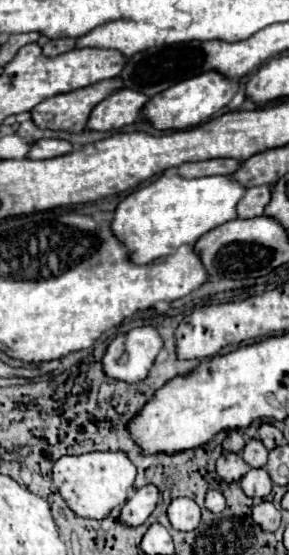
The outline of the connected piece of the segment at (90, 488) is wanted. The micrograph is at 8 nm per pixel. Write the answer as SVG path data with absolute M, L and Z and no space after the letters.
M89 452L79 456L61 456L53 464L53 484L67 506L81 518L103 520L115 506L125 504L127 490L135 482L135 466L121 452Z

